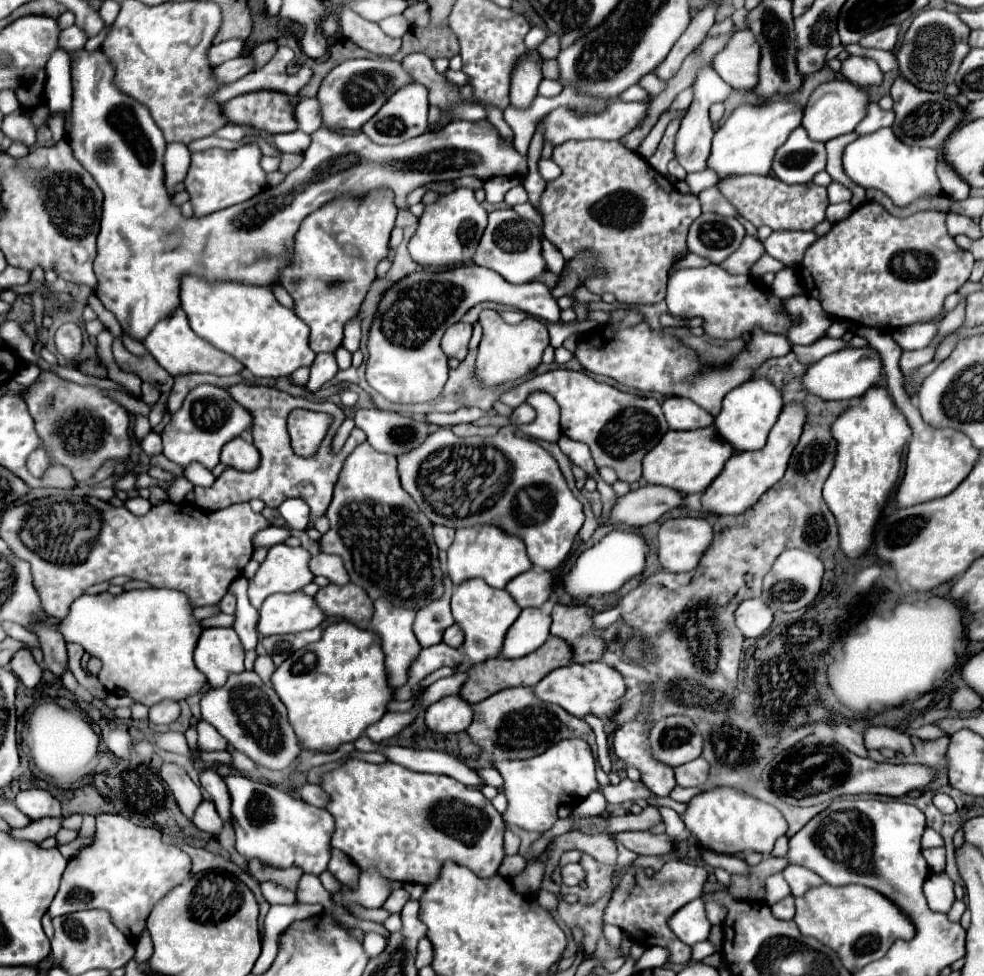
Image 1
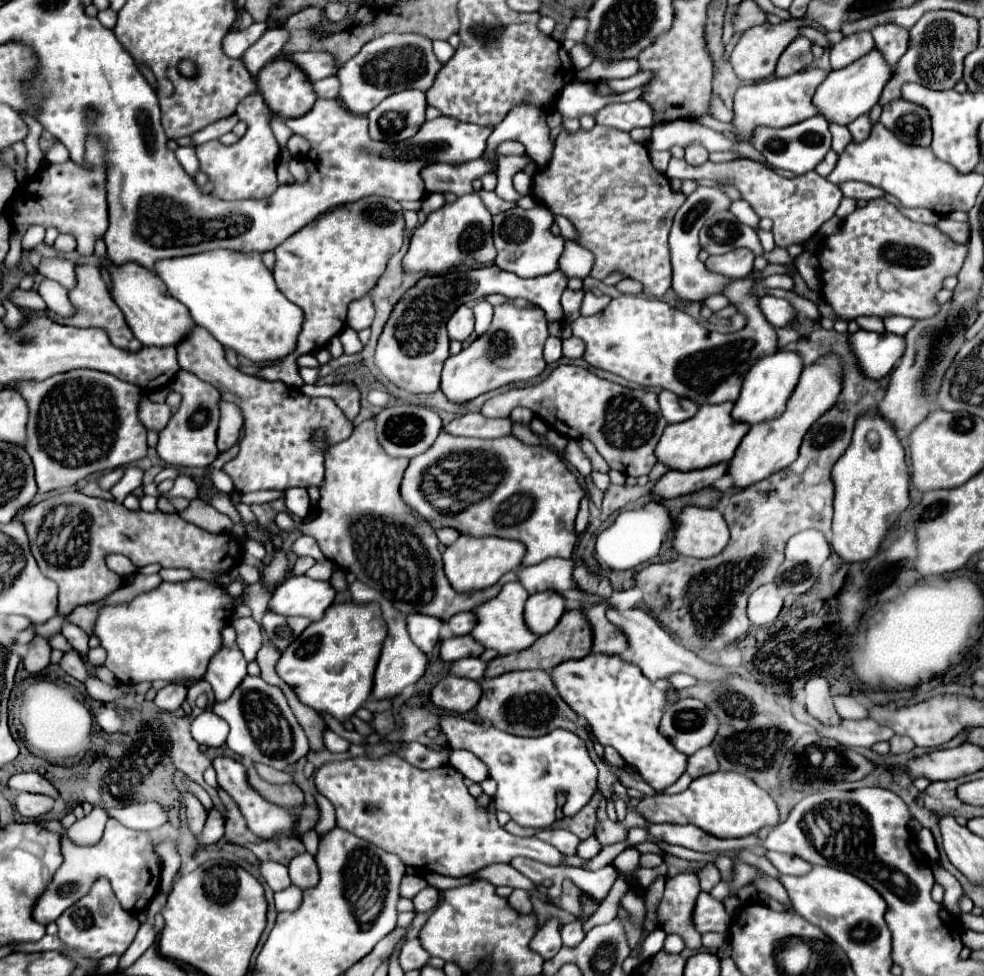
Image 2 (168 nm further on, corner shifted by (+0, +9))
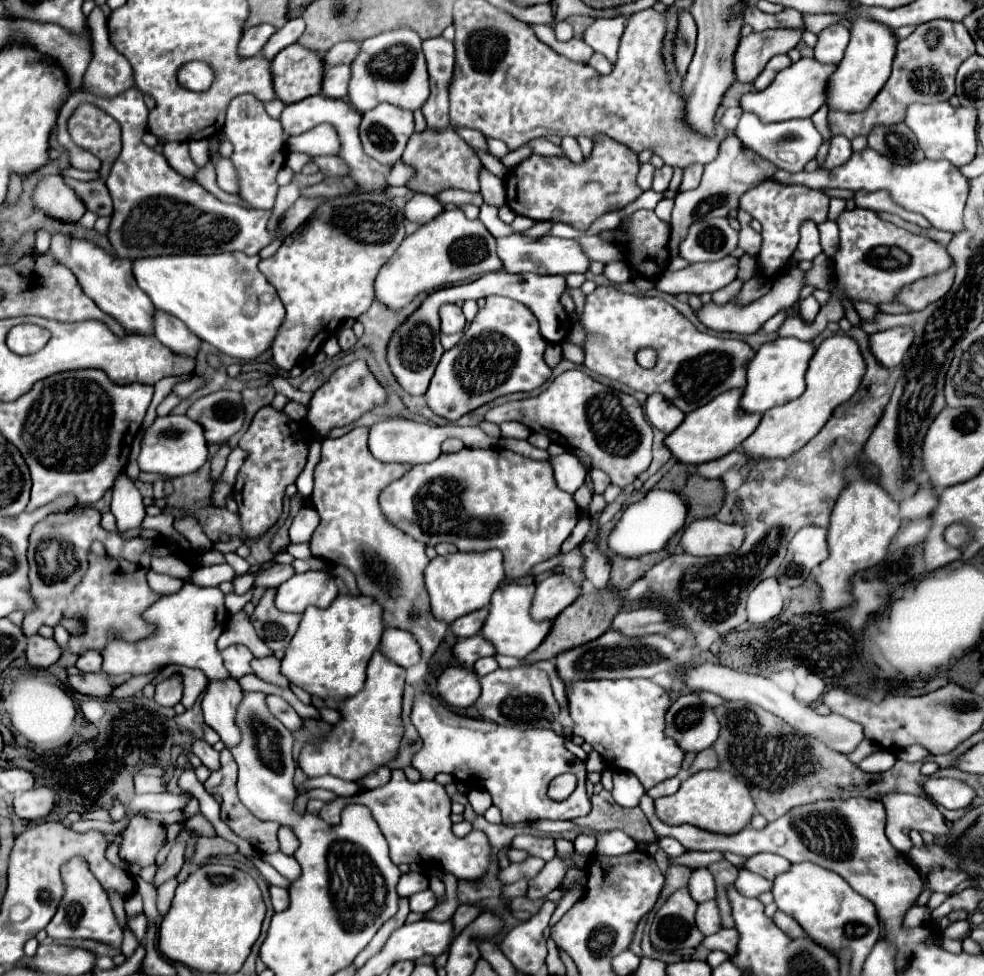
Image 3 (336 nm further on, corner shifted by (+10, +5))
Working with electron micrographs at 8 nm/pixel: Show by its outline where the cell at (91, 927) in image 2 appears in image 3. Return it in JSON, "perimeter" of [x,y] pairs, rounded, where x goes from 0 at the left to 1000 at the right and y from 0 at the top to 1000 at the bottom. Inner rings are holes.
{"perimeter":[[[83,878],[71,880],[63,888],[63,899],[65,899],[67,915],[63,919],[63,925],[55,942],[47,950],[49,960],[53,962],[93,962],[93,964],[102,964],[102,966],[108,966],[120,972],[124,968],[124,950],[118,944],[110,917],[106,915],[100,901],[91,894],[89,884]]]}

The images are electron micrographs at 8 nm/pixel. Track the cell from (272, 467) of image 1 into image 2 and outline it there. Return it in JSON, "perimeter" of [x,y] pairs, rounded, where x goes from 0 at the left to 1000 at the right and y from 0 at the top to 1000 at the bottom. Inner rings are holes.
{"perimeter":[[[197,335],[181,353],[181,372],[205,390],[220,397],[226,409],[242,413],[248,423],[248,450],[240,470],[228,476],[228,483],[238,491],[242,505],[266,501],[295,501],[325,497],[329,491],[329,464],[317,454],[319,442],[329,442],[331,454],[350,452],[360,435],[348,425],[337,409],[315,409],[305,399],[291,397],[283,390],[248,384],[230,370],[228,356],[207,337]]]}

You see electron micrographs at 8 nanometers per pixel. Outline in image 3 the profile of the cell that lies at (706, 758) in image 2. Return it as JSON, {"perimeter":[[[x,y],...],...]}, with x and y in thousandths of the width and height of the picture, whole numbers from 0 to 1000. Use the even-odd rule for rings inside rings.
{"perimeter":[[[720,765],[720,767],[715,767],[715,769],[711,769],[711,772],[707,774],[707,778],[703,780],[703,784],[701,784],[701,788],[699,788],[699,794],[705,794],[705,792],[715,790],[715,788],[726,788],[726,786],[730,786],[728,772],[726,772],[724,765]]]}

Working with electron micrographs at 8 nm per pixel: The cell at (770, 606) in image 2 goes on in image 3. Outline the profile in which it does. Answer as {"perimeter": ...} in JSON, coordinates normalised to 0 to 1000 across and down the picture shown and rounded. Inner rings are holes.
{"perimeter":[[[776,593],[760,612],[760,636],[774,640],[785,636],[795,626],[795,610],[791,606],[789,593]]]}

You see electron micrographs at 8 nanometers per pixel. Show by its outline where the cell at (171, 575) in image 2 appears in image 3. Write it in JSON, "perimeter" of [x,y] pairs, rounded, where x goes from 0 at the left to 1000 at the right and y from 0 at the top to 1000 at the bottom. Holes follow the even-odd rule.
{"perimeter":[[[224,577],[224,579],[213,579],[213,581],[201,581],[197,583],[197,587],[193,589],[193,597],[201,597],[207,601],[222,601],[228,595],[236,595],[240,591],[238,583],[232,577]]]}

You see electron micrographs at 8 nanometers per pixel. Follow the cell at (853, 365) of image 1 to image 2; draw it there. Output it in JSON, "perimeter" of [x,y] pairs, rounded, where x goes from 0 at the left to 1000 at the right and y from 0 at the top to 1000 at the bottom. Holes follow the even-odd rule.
{"perimeter":[[[872,339],[864,345],[866,360],[874,370],[876,380],[886,388],[900,386],[921,358],[921,347],[909,341],[886,341],[886,339]]]}

